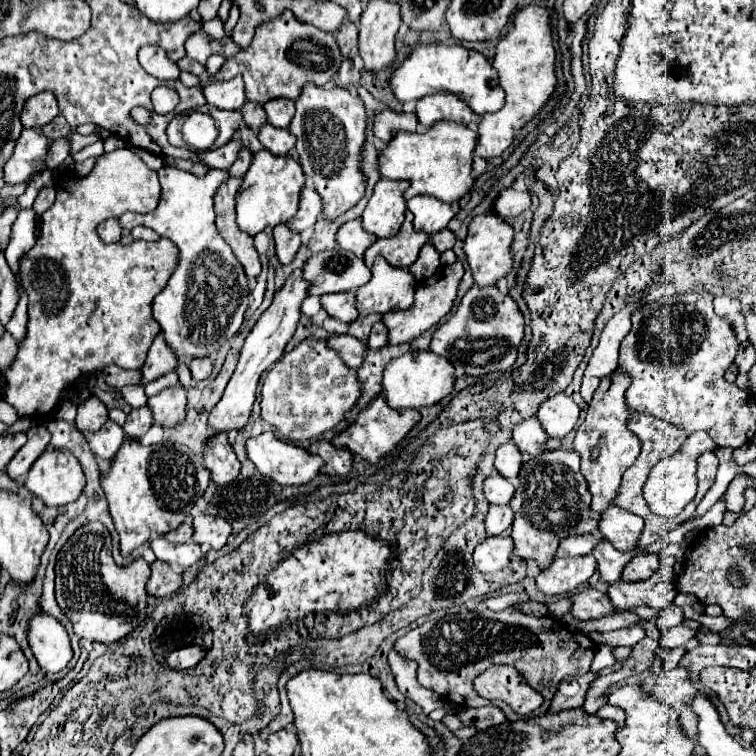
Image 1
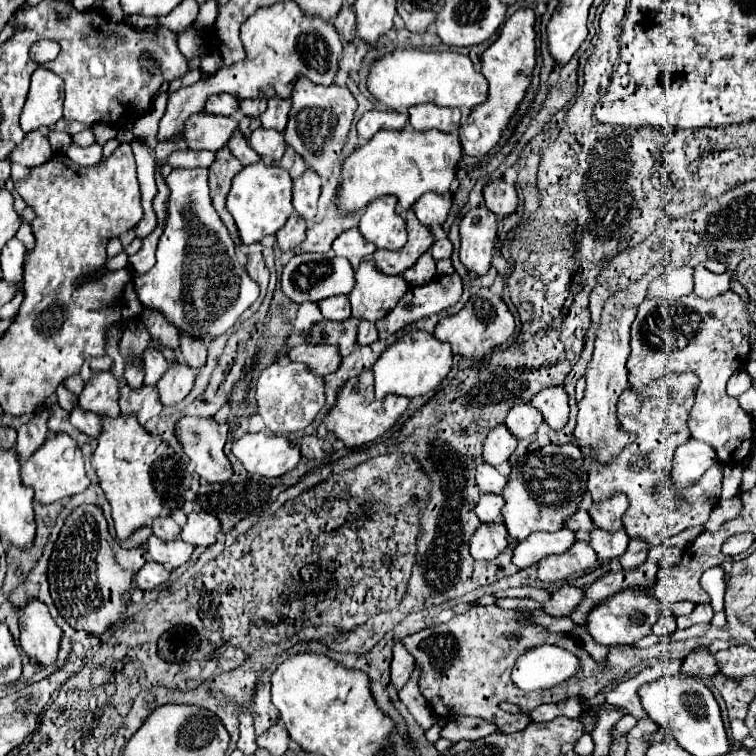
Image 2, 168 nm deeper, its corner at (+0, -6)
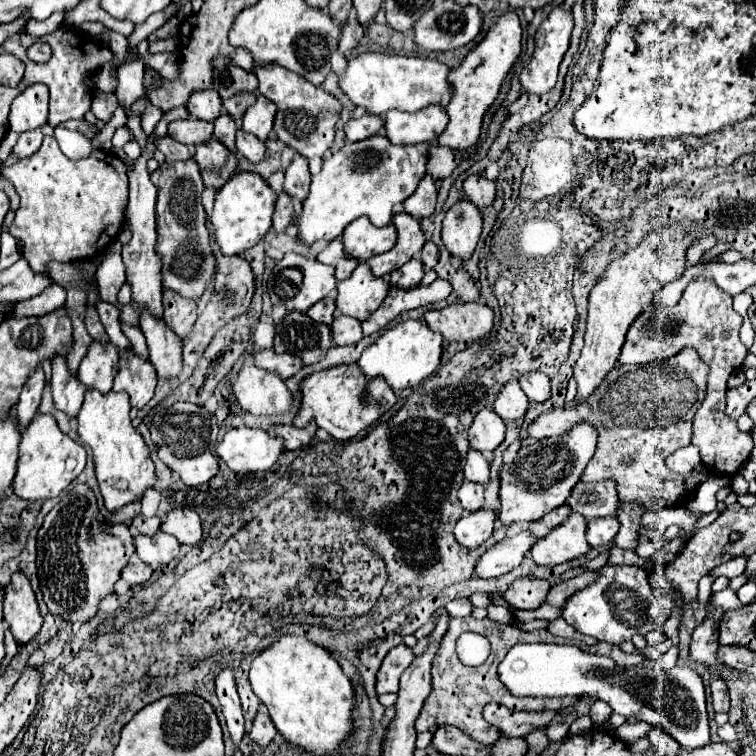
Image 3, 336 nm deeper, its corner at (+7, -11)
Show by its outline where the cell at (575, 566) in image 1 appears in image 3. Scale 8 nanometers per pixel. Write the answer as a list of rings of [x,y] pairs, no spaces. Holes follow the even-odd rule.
[[[575,512],[549,536],[541,538],[535,548],[531,548],[531,556],[537,566],[557,566],[579,556],[585,556],[591,550],[585,540],[585,518]]]

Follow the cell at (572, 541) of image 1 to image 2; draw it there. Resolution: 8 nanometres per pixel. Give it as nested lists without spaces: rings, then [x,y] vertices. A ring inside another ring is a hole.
[[[562,527],[560,531],[554,531],[554,533],[534,533],[534,535],[528,535],[528,539],[520,541],[516,547],[514,547],[514,553],[512,553],[512,565],[516,565],[518,569],[524,569],[528,565],[536,565],[544,555],[560,555],[564,551],[570,549],[570,545],[576,541],[576,535],[574,531]]]

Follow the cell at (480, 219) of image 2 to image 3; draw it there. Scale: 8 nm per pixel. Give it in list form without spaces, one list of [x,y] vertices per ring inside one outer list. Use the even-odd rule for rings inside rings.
[[[461,200],[447,212],[443,220],[441,238],[451,256],[469,260],[477,248],[481,230],[483,230],[481,212],[469,200]]]

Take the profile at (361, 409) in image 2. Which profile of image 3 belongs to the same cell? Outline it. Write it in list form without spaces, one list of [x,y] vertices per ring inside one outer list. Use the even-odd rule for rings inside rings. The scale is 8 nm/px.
[[[343,364],[337,368],[329,368],[325,372],[315,372],[303,380],[301,392],[303,400],[301,410],[295,418],[295,426],[307,428],[309,422],[315,420],[319,428],[327,430],[339,442],[355,438],[361,430],[375,424],[387,410],[391,410],[397,404],[397,396],[385,382],[381,380],[373,380],[373,384],[365,382],[359,364]]]

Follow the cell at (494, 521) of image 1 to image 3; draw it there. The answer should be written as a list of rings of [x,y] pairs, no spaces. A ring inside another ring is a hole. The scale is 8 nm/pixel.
[[[465,482],[465,484],[459,488],[459,500],[461,500],[461,506],[463,506],[467,512],[477,512],[477,510],[481,510],[483,504],[485,504],[483,486],[481,486],[481,484],[473,484],[473,482]]]

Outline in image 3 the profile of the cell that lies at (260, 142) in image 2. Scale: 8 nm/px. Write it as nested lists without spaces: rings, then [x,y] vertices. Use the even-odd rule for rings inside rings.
[[[237,130],[237,152],[243,154],[249,162],[261,162],[265,158],[265,150],[265,144],[257,140],[257,136],[245,130]]]

